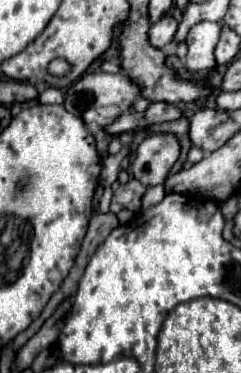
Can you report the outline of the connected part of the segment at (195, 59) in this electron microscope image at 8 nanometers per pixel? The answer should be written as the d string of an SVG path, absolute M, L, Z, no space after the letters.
M198 22L188 32L188 56L186 56L186 68L190 72L204 72L212 70L216 66L214 50L222 34L220 22Z

